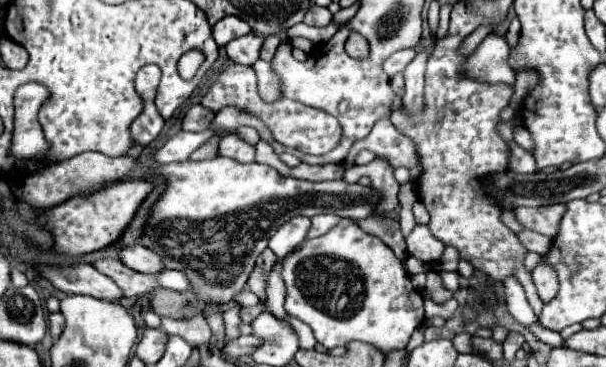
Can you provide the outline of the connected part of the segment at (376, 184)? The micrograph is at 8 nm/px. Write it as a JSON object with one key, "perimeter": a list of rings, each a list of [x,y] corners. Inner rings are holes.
{"perimeter":[[[375,158],[367,166],[353,166],[353,172],[369,176],[373,188],[383,192],[383,200],[377,204],[377,210],[375,210],[377,216],[387,216],[391,210],[397,208],[397,204],[399,204],[397,202],[399,184],[393,178],[393,168],[385,158]]]}

